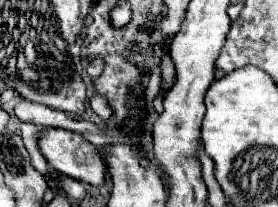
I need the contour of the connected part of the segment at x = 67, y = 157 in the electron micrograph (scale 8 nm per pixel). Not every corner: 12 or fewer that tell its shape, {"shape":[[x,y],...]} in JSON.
{"shape":[[45,130],[39,150],[57,172],[105,184],[107,164],[81,134]]}

